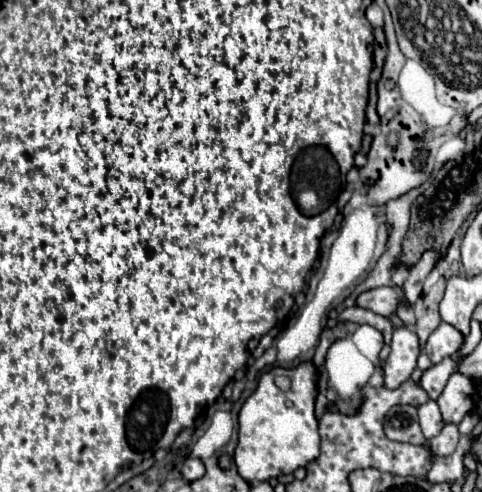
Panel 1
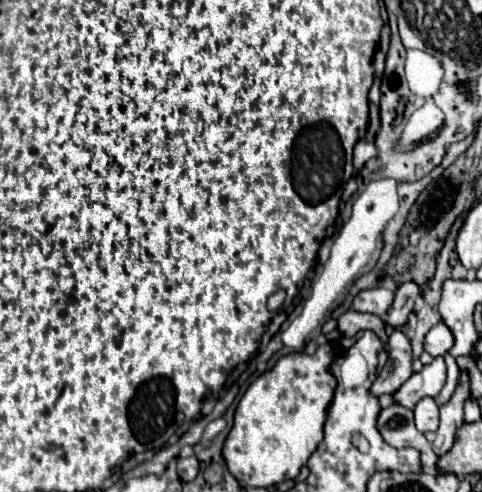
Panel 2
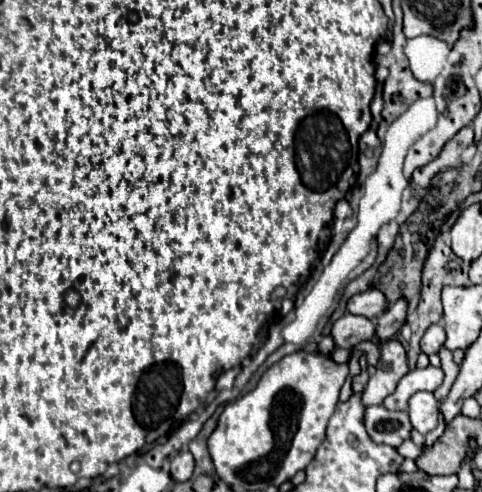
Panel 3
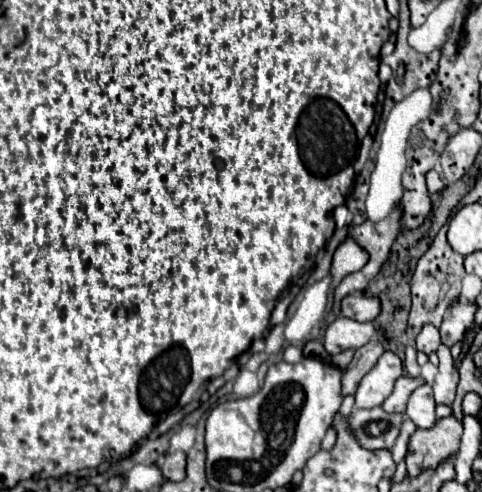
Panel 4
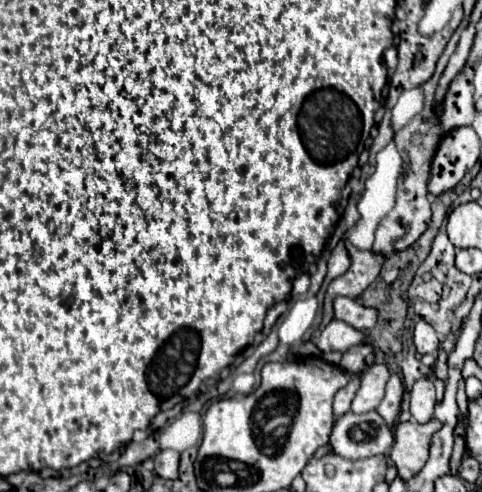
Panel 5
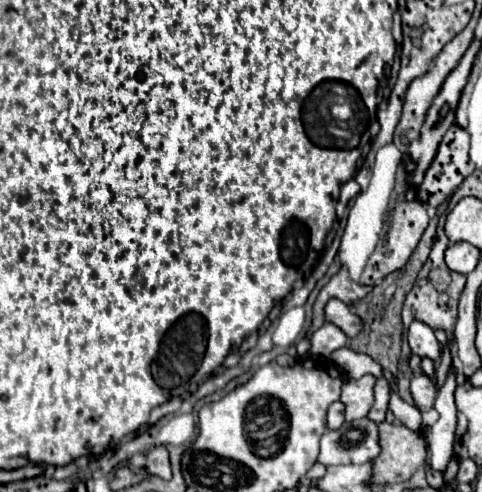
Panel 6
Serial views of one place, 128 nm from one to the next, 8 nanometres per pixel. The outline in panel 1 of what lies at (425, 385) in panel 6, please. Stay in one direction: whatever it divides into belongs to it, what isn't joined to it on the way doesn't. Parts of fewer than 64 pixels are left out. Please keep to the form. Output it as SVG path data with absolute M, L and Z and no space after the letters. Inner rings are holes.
M428 400L426 404L418 406L418 418L420 418L420 428L422 428L426 438L436 436L444 426L440 408L438 408L438 404L434 400Z

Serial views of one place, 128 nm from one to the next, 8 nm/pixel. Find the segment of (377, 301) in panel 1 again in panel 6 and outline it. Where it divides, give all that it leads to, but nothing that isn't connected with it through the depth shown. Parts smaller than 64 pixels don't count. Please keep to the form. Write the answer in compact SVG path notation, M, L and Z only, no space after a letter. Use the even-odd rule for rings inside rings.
M330 300L324 308L326 320L338 326L348 338L356 336L362 330L362 320L352 312L352 308L340 300Z

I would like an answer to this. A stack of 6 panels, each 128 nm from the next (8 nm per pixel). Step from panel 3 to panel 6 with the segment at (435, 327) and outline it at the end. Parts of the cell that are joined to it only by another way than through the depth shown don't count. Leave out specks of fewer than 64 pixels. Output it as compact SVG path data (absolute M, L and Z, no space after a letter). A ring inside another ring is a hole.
M414 320L408 328L408 344L412 348L412 354L420 358L432 358L438 360L442 354L442 346L434 336L434 330L428 328L424 322Z

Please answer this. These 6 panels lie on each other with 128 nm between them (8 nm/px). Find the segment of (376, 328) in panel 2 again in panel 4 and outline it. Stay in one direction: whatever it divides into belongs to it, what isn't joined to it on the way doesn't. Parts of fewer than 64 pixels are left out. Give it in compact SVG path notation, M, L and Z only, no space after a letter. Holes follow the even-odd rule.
M336 318L324 334L324 348L328 354L338 354L348 348L360 348L376 334L370 322L356 322L350 318Z

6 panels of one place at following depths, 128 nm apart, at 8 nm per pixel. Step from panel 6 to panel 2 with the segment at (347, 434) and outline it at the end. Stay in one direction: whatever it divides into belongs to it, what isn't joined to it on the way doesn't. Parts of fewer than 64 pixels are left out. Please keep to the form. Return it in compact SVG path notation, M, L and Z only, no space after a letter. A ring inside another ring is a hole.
M392 404L390 408L380 410L378 432L394 448L406 448L406 446L416 448L422 454L420 456L422 470L426 474L434 474L436 472L438 456L432 452L432 448L430 448L428 440L424 438L424 434L416 430L412 410L404 408L400 404Z

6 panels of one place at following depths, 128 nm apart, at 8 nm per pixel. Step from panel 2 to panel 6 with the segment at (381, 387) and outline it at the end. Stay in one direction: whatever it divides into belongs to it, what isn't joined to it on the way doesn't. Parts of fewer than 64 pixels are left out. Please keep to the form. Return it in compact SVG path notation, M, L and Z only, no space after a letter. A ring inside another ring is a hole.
M362 376L360 380L344 382L340 402L344 404L346 422L366 418L368 410L372 408L372 402L374 402L374 394L372 394L374 382L376 382L374 376Z

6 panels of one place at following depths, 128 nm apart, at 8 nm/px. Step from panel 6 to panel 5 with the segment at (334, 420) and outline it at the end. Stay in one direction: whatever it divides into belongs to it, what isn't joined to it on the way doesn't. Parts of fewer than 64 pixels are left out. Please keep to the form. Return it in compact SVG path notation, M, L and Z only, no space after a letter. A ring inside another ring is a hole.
M350 374L348 386L344 386L344 388L334 396L334 420L340 420L340 418L350 410L350 402L352 402L352 398L354 398L354 392L356 392L358 384L360 384L358 374Z

